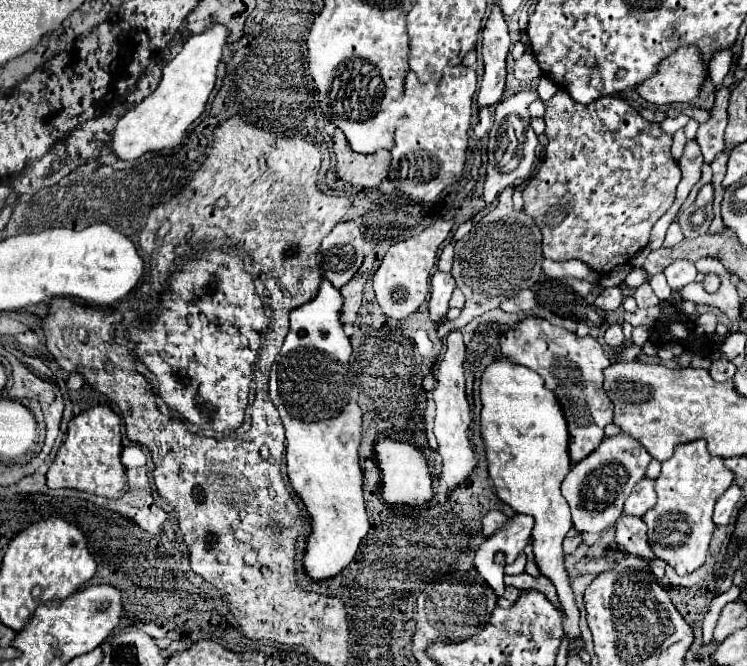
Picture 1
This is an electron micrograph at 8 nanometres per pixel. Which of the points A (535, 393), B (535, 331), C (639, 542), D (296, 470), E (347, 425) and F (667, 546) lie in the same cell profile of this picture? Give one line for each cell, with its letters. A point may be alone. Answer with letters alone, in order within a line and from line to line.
A
B
C
D E
F

